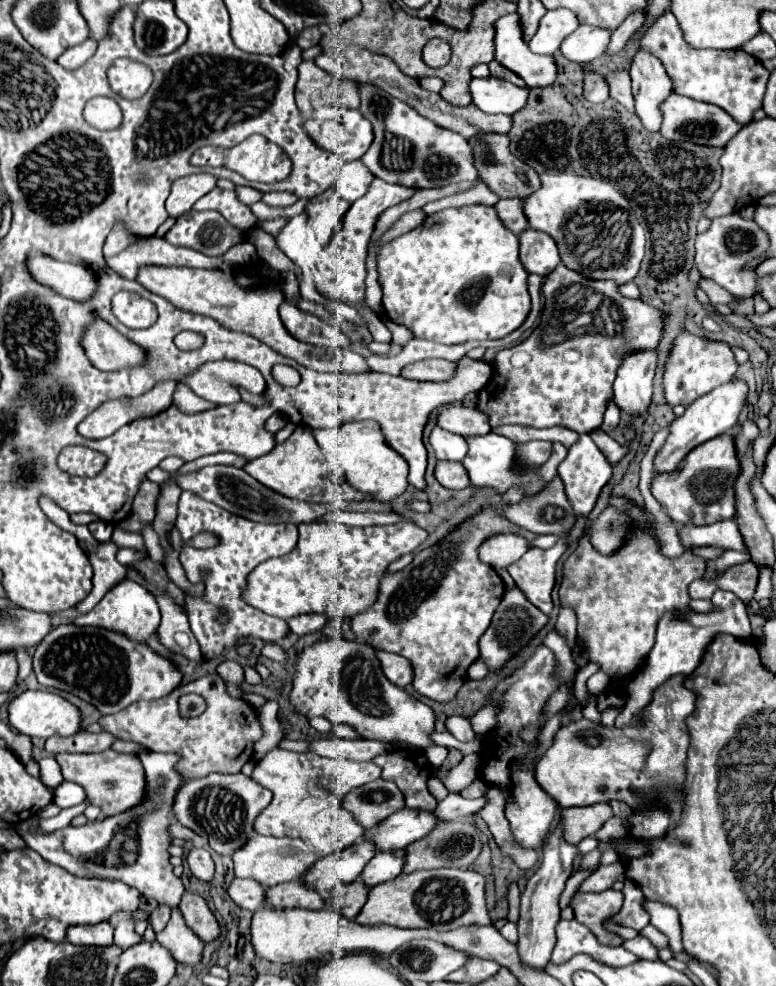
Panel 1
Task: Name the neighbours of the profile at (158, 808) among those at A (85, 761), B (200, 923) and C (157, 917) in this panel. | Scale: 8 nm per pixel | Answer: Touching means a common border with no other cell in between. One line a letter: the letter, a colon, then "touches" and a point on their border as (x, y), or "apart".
A: touches (145, 789)
B: touches (180, 899)
C: touches (165, 905)

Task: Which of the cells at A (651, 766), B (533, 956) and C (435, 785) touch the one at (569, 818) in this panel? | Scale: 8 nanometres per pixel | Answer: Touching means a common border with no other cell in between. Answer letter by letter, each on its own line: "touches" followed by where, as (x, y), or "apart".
A: touches (584, 805)
B: touches (564, 837)
C: apart

